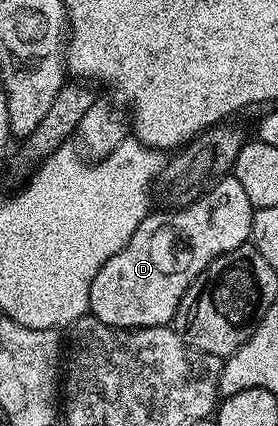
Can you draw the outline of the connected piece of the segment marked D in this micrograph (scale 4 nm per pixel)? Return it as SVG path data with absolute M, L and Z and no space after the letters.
M225 175L222 181L216 181L217 180L214 180L212 184L206 188L205 192L202 193L196 201L190 203L190 205L178 208L176 211L165 211L169 213L157 213L157 211L150 212L149 216L143 219L143 223L139 223L135 235L131 235L129 242L115 255L111 255L111 259L107 259L107 263L103 263L103 267L99 267L99 271L91 283L91 295L89 296L90 314L98 317L103 323L119 329L143 329L168 326L170 322L172 322L174 315L177 314L177 308L183 299L183 295L192 287L193 282L201 276L201 272L203 272L203 270L215 259L219 259L223 255L235 251L240 245L244 245L250 240L254 210L251 199L247 199L247 194L243 191L243 186L240 185L239 179L235 179L232 175Z

